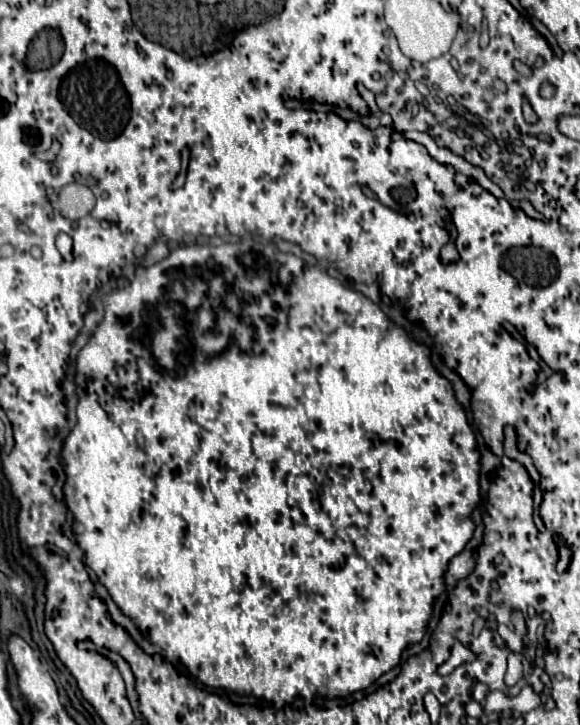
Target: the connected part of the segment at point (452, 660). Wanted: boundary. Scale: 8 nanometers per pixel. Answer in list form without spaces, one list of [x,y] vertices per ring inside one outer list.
[[[455,640],[451,648],[451,655],[449,659],[438,669],[442,669],[442,676],[445,676],[451,673],[457,666],[465,663],[466,661],[471,661],[474,658],[475,654],[470,649]]]

